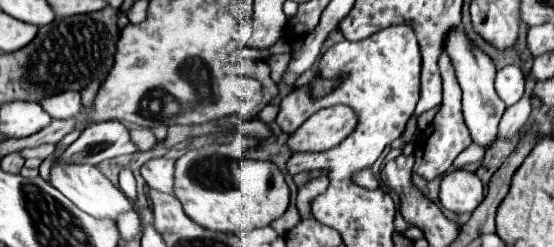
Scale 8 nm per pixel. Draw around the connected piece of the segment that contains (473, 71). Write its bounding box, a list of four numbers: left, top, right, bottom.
[445,27,505,149]

